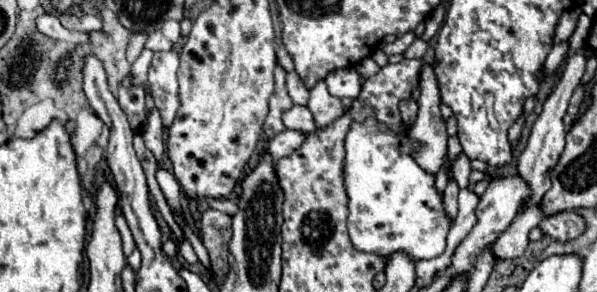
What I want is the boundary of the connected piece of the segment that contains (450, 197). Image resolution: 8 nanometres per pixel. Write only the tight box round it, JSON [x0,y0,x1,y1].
[444,180,460,218]

